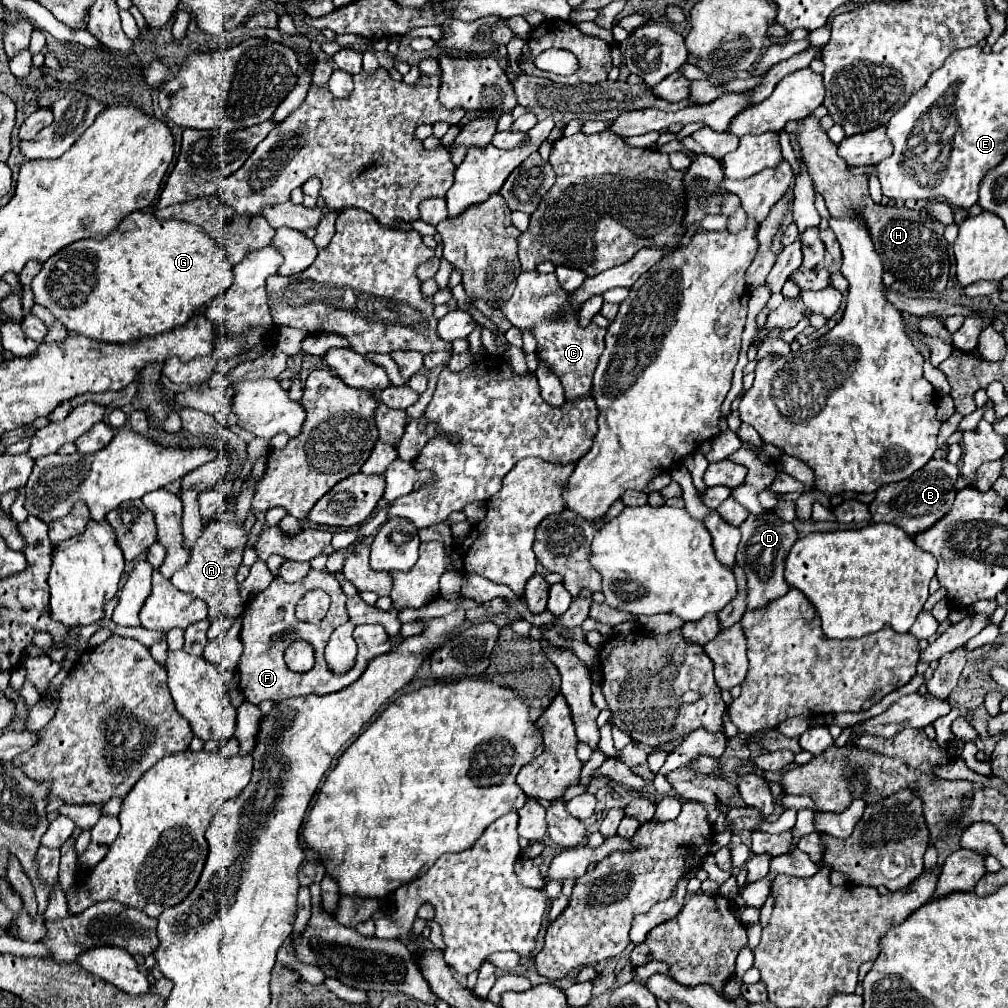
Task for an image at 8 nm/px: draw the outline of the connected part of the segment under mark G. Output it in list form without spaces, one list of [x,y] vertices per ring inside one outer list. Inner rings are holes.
[[[134,211],[108,235],[108,239],[82,239],[52,255],[34,277],[32,291],[34,301],[50,309],[68,331],[102,343],[130,343],[184,325],[196,311],[228,289],[232,279],[234,273],[226,263],[222,247],[200,227],[174,219],[156,219],[154,213]]]

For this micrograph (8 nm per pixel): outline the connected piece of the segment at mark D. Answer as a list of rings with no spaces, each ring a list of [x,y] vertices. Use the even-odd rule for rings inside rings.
[[[748,515],[748,519],[740,525],[742,541],[738,545],[736,561],[738,565],[746,571],[746,581],[748,581],[748,595],[746,595],[746,605],[748,609],[756,611],[760,607],[766,607],[770,601],[780,599],[790,591],[786,579],[784,579],[784,559],[788,551],[792,549],[792,543],[796,543],[798,533],[792,523],[782,521],[776,515]]]

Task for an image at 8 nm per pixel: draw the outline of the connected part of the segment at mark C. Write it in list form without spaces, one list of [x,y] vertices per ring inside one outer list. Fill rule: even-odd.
[[[530,271],[518,277],[518,285],[508,301],[494,303],[492,307],[502,309],[502,313],[514,327],[534,331],[534,337],[538,341],[538,349],[536,349],[538,357],[546,361],[552,367],[552,371],[560,377],[566,399],[574,401],[592,391],[592,375],[604,351],[606,329],[600,329],[596,323],[590,323],[588,327],[580,327],[578,313],[570,307],[568,297],[570,295],[558,285],[554,273],[542,275],[538,271]],[[558,309],[566,309],[566,313],[562,317],[556,317]]]

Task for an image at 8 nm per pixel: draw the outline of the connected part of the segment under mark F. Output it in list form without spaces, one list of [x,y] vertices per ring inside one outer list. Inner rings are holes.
[[[312,569],[308,573],[308,577],[294,583],[287,583],[280,577],[275,578],[268,589],[264,589],[254,599],[250,599],[246,603],[246,611],[244,611],[244,617],[242,617],[240,637],[242,637],[242,643],[244,643],[244,653],[242,653],[240,663],[238,663],[238,675],[240,675],[238,687],[244,693],[246,701],[252,703],[252,705],[260,705],[266,699],[278,703],[278,701],[284,701],[284,699],[290,699],[290,697],[300,697],[300,695],[310,695],[310,693],[328,695],[328,693],[342,691],[344,687],[348,687],[356,679],[360,679],[360,675],[368,667],[368,661],[388,653],[392,649],[392,641],[390,641],[390,637],[388,637],[388,633],[384,631],[382,625],[356,625],[356,629],[354,629],[354,641],[358,643],[356,665],[348,673],[338,677],[338,675],[330,673],[330,669],[326,665],[324,647],[326,647],[332,631],[346,621],[348,621],[346,595],[342,593],[340,583],[336,581],[334,575],[330,575],[326,571]],[[310,589],[330,591],[330,599],[332,599],[328,615],[316,625],[299,622],[295,616],[297,601]],[[294,641],[308,641],[314,647],[316,665],[308,673],[294,673],[286,667],[284,651]]]

